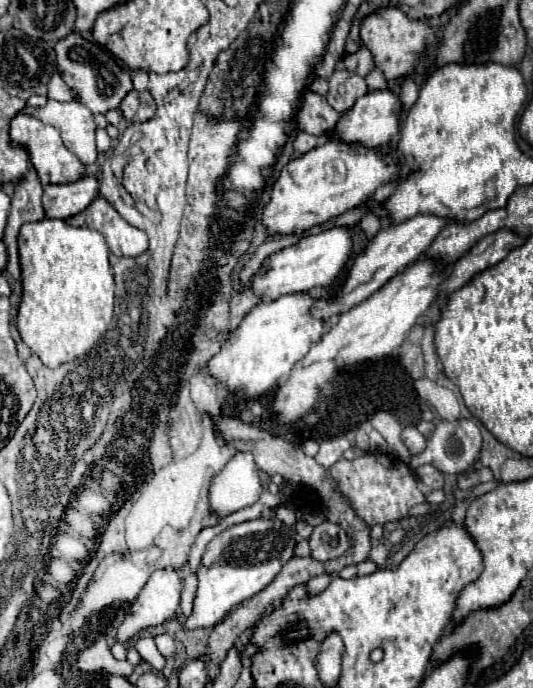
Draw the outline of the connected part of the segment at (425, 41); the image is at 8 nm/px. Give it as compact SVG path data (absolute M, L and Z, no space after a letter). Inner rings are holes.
M384 7L384 9L378 9L372 15L368 15L360 27L360 39L362 39L362 45L370 49L372 57L374 57L374 65L382 71L382 75L388 81L410 75L416 61L424 53L424 49L436 45L436 35L426 23L406 17L396 7Z

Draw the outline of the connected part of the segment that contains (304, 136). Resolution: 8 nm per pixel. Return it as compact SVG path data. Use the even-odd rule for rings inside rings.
M300 131L300 133L294 137L292 147L294 147L294 151L296 151L296 153L306 153L306 151L314 149L318 143L320 143L320 139L318 139L316 135L310 135L310 133Z

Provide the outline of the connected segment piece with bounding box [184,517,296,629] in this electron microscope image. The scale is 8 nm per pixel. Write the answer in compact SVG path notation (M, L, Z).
M254 519L232 525L214 537L204 551L196 571L198 589L192 615L186 619L186 629L202 629L218 625L242 601L260 593L280 573L286 561L294 555L294 529L278 523L278 519Z

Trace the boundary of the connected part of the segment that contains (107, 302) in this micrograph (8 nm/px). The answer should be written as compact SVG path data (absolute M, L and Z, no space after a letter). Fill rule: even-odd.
M60 219L26 223L18 237L22 267L22 303L18 331L44 365L60 367L96 345L114 313L114 275L102 233L72 227Z

